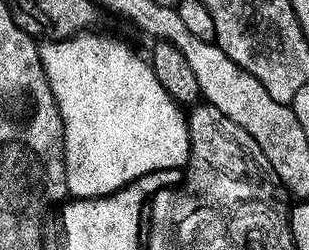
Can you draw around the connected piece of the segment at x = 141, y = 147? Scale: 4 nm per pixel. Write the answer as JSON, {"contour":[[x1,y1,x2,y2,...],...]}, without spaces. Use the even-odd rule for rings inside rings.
{"contour":[[82,33,73,35,69,39,45,41,40,44,41,60,47,81,51,85,51,93,57,102,57,108,63,121,63,133,65,134,65,168,67,169,67,189,73,199,101,199,105,195,112,195,120,187,135,182,137,179,149,177,152,171,169,171,172,167,184,168,189,161,189,124,182,108,159,85,159,77,155,77,153,68,144,58,141,59,125,43,116,43,113,39,107,39,98,33]]}

